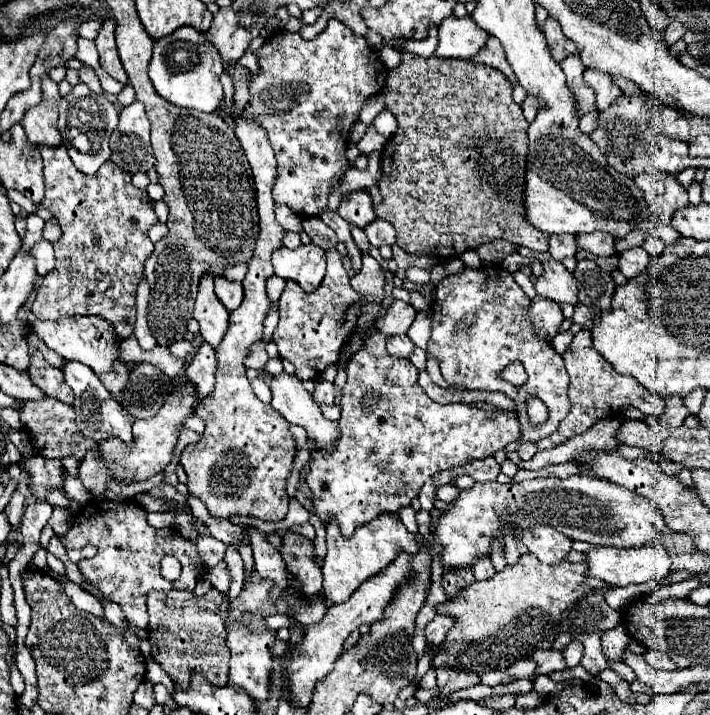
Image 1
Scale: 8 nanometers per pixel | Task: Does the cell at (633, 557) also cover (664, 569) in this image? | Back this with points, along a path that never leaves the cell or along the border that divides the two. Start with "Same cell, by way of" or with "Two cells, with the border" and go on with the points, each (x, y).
Same cell, by way of (649, 562)

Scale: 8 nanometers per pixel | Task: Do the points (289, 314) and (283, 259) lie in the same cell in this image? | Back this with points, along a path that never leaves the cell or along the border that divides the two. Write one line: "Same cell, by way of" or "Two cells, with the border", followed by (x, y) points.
Two cells, with the border (287, 280), (298, 282), (306, 292), (315, 292), (323, 282), (327, 270), (325, 251)

